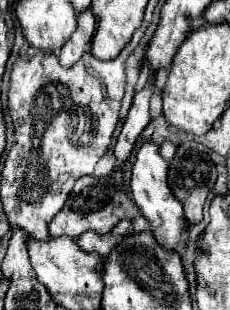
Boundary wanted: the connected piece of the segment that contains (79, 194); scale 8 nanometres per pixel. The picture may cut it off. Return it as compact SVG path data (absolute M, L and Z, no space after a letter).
M83 176L75 182L75 188L69 194L63 210L51 220L49 234L51 236L67 234L69 238L77 238L87 230L97 230L101 234L107 234L109 230L113 230L115 222L135 220L137 216L141 216L139 208L131 200L127 200L127 196L121 196L121 184L113 184L113 176L105 178Z

